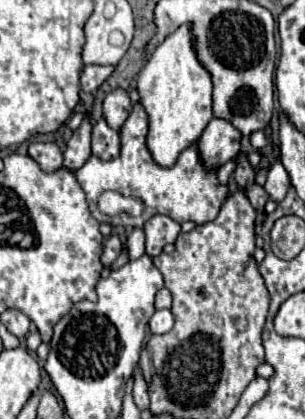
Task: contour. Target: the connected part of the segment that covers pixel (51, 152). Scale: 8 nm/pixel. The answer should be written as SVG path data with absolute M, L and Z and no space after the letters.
M31 143L29 155L41 165L43 171L55 171L63 165L63 153L57 143Z

